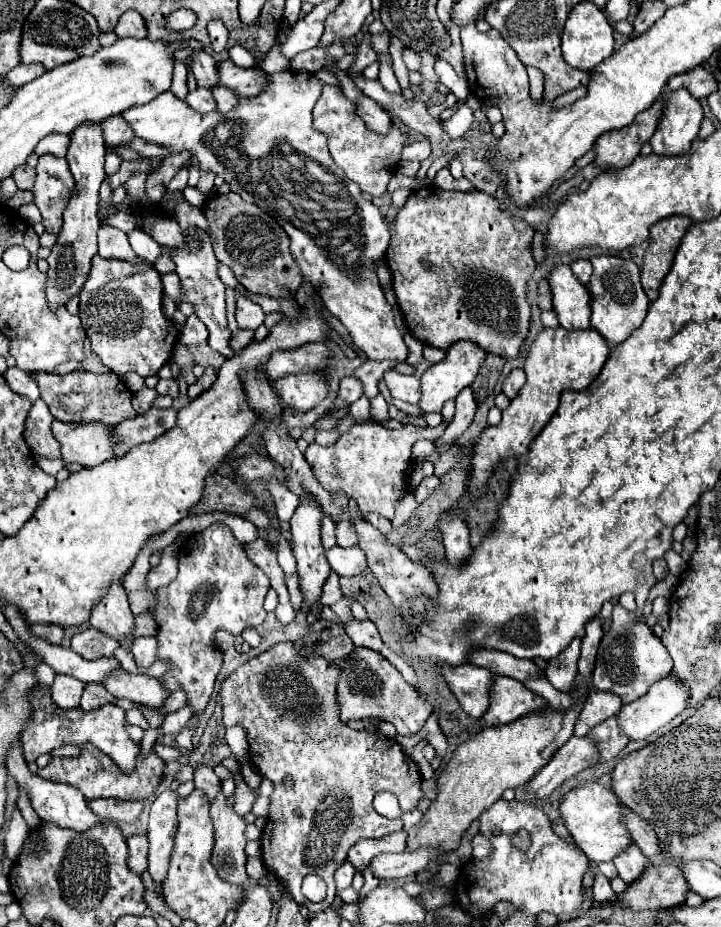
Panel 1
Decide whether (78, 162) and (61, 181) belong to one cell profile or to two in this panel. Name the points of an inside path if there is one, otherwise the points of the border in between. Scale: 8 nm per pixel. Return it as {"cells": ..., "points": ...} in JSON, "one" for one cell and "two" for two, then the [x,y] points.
{"cells":"two","points":[[58,233],[62,228],[62,213],[65,211],[75,187],[75,179],[71,174],[71,170],[69,170],[69,163],[66,157]]}

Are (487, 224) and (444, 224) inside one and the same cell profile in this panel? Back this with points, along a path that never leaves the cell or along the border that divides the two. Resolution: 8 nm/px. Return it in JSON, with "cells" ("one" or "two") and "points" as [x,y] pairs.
{"cells":"one","points":[[459,226]]}

